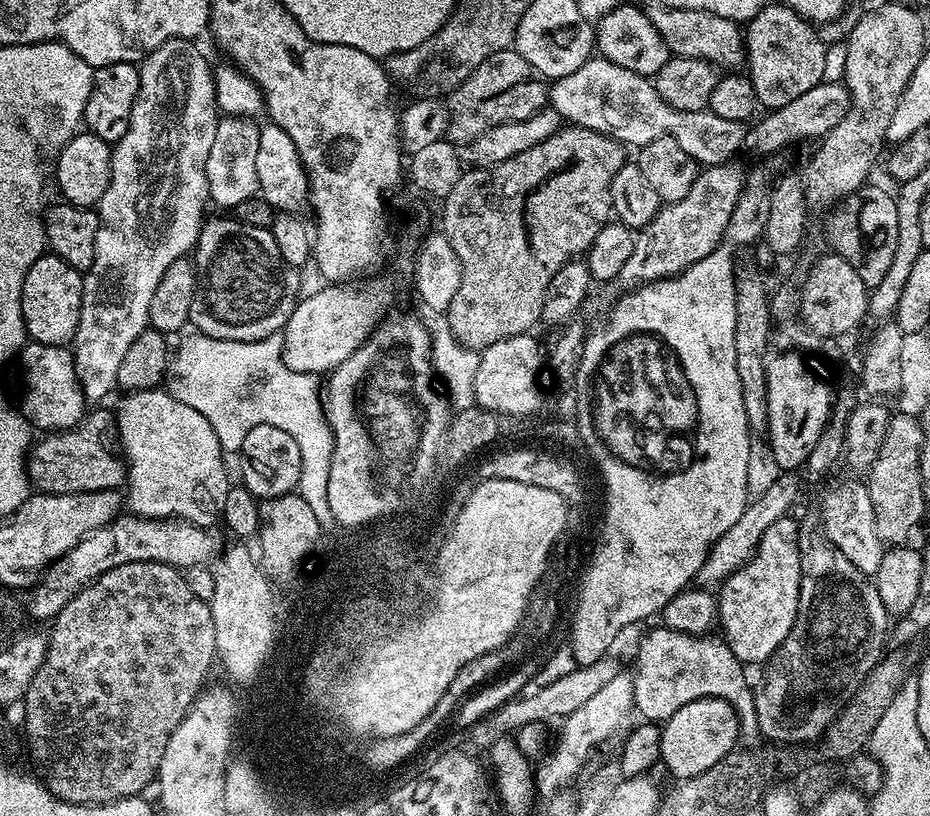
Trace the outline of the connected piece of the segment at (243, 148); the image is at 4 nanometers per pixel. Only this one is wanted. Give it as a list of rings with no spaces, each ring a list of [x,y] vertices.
[[[224,116],[217,119],[214,130],[214,146],[210,146],[210,158],[206,158],[208,194],[213,205],[221,204],[232,210],[240,202],[255,197],[258,192],[258,142],[260,128],[243,116]]]

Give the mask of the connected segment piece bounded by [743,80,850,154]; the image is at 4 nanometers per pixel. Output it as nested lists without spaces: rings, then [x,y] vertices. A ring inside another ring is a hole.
[[[821,81],[818,86],[811,87],[801,97],[787,103],[786,106],[767,111],[760,122],[755,121],[745,131],[743,149],[746,152],[772,154],[802,138],[821,139],[844,118],[849,106],[850,94],[843,83]]]

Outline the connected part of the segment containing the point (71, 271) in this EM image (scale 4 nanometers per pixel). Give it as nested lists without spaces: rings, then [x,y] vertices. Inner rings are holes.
[[[45,254],[39,256],[22,282],[22,318],[25,333],[37,344],[50,346],[71,345],[77,332],[81,331],[80,311],[84,277],[62,258]]]

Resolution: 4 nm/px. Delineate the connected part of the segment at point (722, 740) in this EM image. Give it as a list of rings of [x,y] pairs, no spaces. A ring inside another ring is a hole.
[[[706,697],[684,704],[678,714],[663,721],[662,750],[660,759],[663,767],[668,767],[681,780],[710,770],[722,758],[729,756],[740,740],[739,719],[729,702],[718,697]]]

